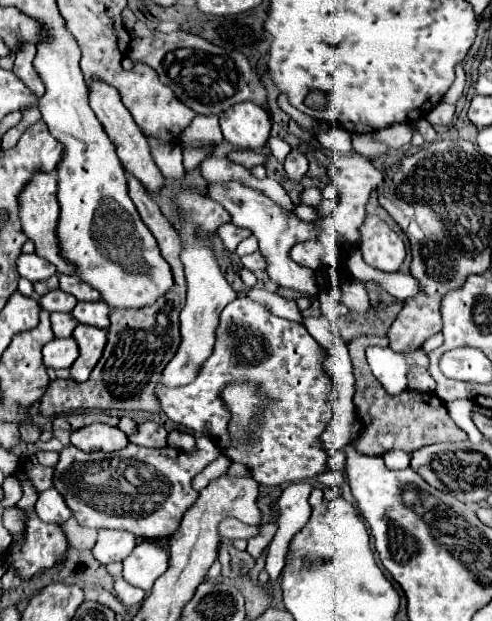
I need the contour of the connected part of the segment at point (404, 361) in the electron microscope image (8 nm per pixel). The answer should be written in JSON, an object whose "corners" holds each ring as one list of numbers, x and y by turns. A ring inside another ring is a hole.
{"corners":[[369,347,367,349,367,361,377,377,377,381,383,385,383,389,397,397,407,389,407,373,413,365,421,365,422,368,429,369,429,359,423,351,417,353,395,353,389,347]]}

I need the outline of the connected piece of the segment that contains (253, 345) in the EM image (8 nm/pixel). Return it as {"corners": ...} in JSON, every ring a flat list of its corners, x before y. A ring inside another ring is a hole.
{"corners":[[237,297,221,313,215,349,201,365,197,379,177,389,159,385,157,397,169,419,193,429,195,433,209,435,227,457,247,465,257,483,295,483,321,475,327,469,329,455,321,447,321,435,325,433,327,423,333,419,337,395,333,391,331,377,323,369,321,355,327,355,325,349,303,325,275,317,267,305,249,297],[235,379,259,383,261,389,273,399,263,411,261,425,257,427,259,441,237,449,227,431,229,411,219,399,221,387]]}

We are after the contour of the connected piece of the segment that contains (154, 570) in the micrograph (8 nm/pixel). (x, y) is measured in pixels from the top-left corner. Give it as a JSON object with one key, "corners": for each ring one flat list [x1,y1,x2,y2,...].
{"corners":[[143,541,123,559,123,577,149,593,155,579,167,571,167,559,167,549,163,551,157,543]]}

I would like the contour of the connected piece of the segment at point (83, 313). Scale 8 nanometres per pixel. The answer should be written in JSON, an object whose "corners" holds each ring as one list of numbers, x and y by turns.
{"corners":[[87,301,87,303,77,303,73,309,73,317,79,319,79,323,93,325,99,329,109,327,109,305,105,301]]}

